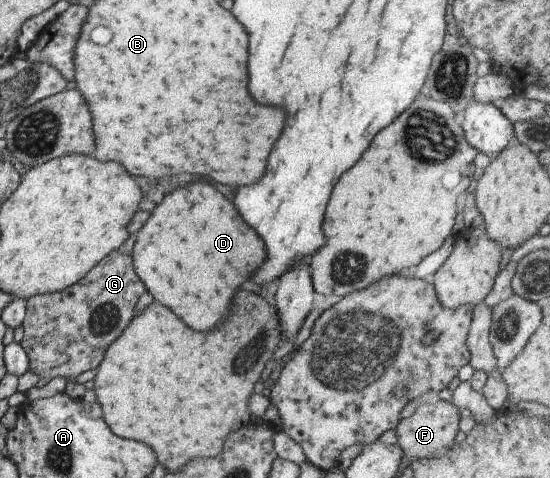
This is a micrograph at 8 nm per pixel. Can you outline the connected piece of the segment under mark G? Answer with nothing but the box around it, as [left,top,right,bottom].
[18,250,145,380]

